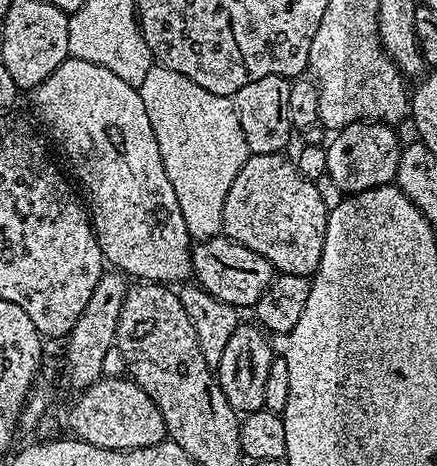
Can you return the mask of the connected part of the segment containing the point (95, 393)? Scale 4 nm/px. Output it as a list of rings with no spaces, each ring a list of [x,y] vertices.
[[[103,376],[99,381],[80,391],[76,397],[77,399],[69,406],[68,433],[81,442],[95,444],[95,448],[108,450],[134,450],[135,448],[151,448],[151,444],[166,441],[163,412],[155,408],[155,400],[151,400],[151,396],[147,396],[147,392],[143,392],[143,388],[139,388],[137,383],[128,376],[118,378]]]

